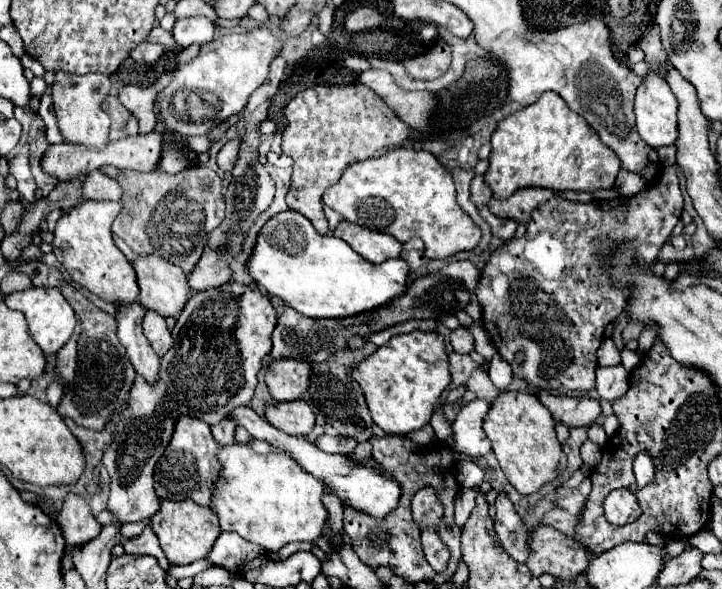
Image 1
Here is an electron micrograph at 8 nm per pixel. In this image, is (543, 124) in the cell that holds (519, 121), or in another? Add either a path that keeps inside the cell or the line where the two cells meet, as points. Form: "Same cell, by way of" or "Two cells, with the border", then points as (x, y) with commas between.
Same cell, by way of (531, 121)

